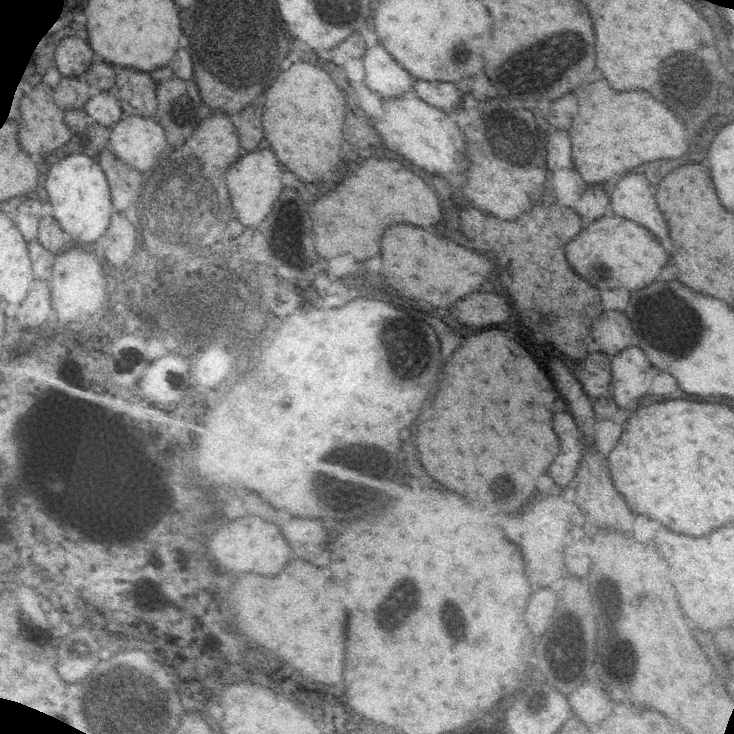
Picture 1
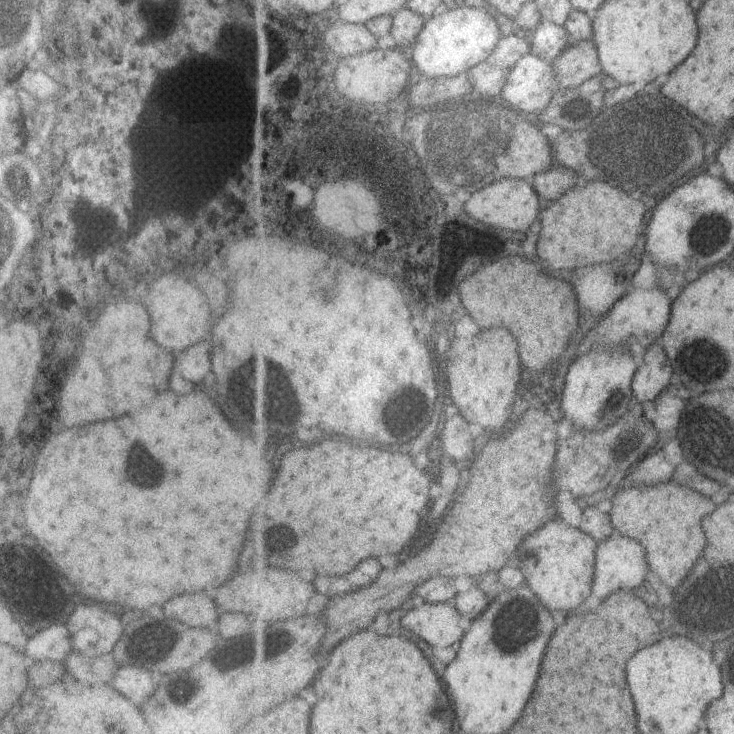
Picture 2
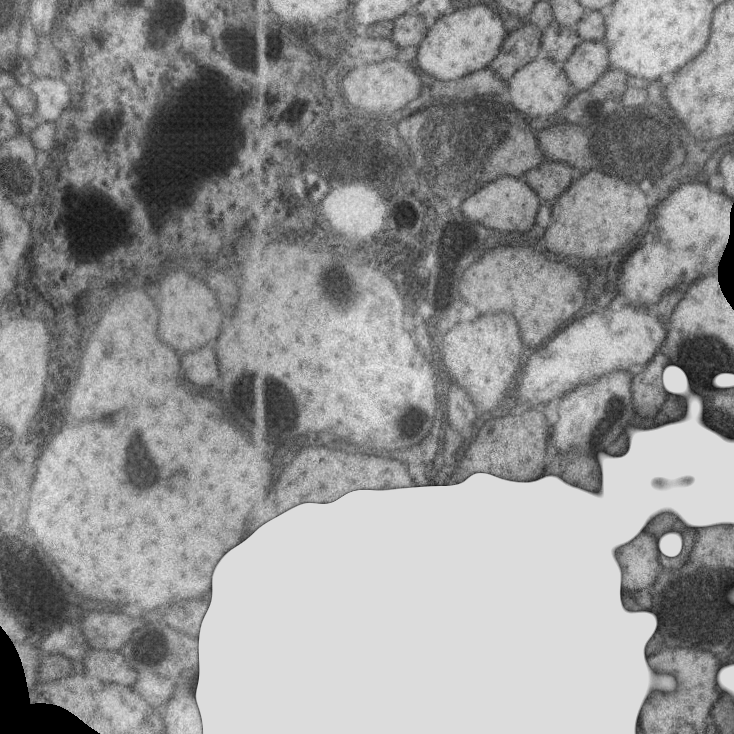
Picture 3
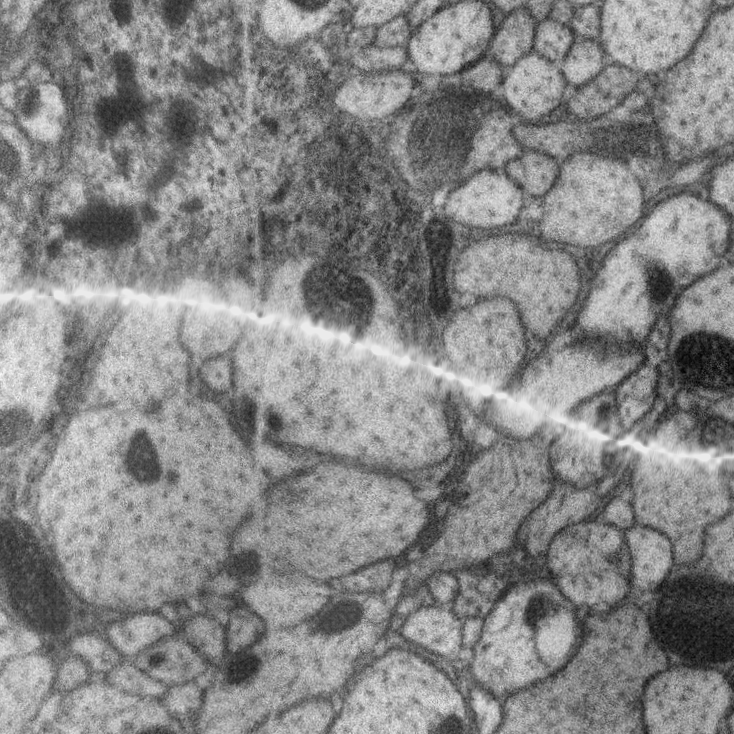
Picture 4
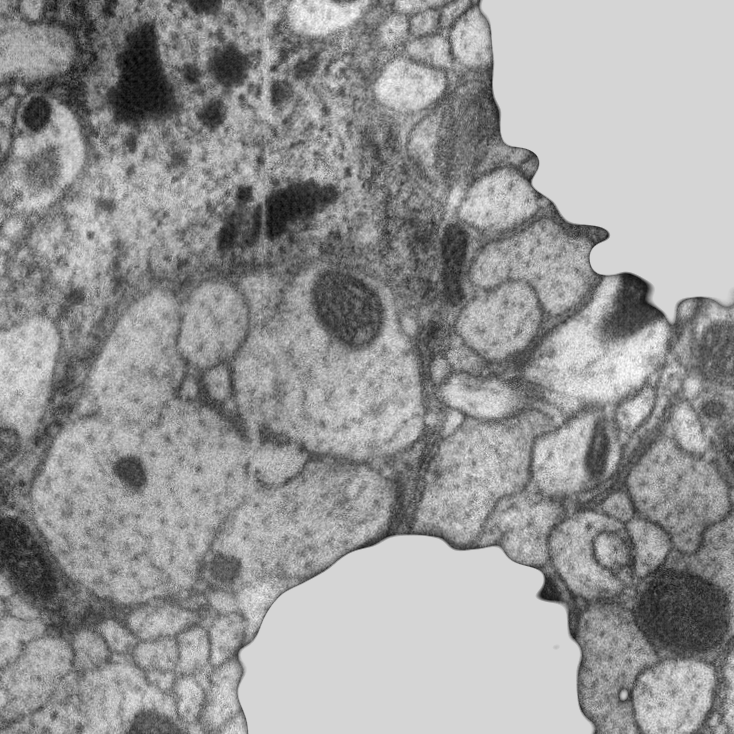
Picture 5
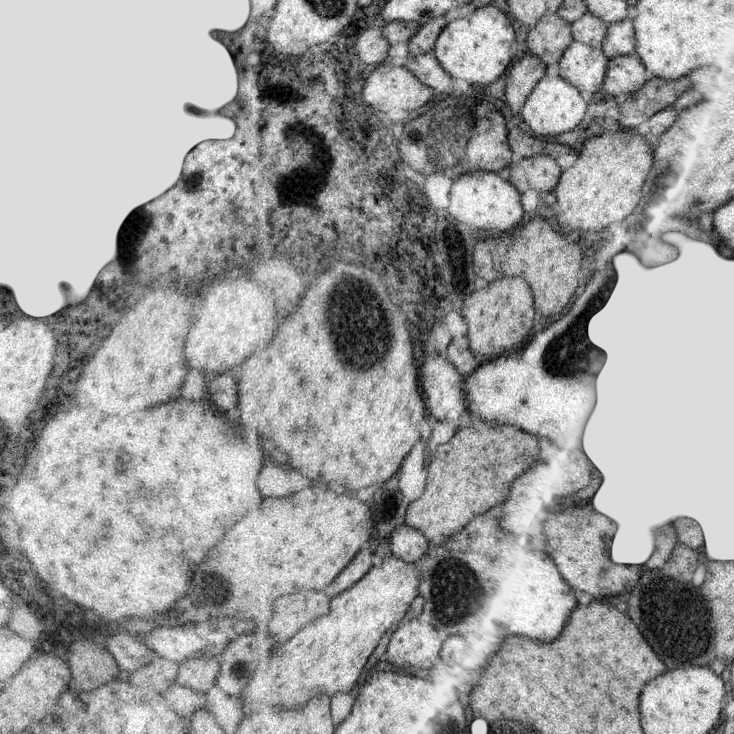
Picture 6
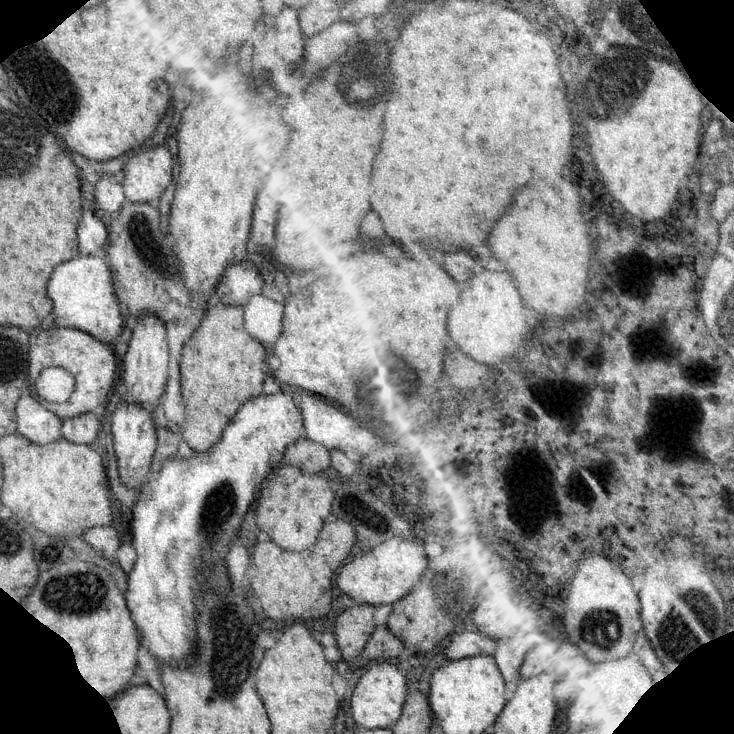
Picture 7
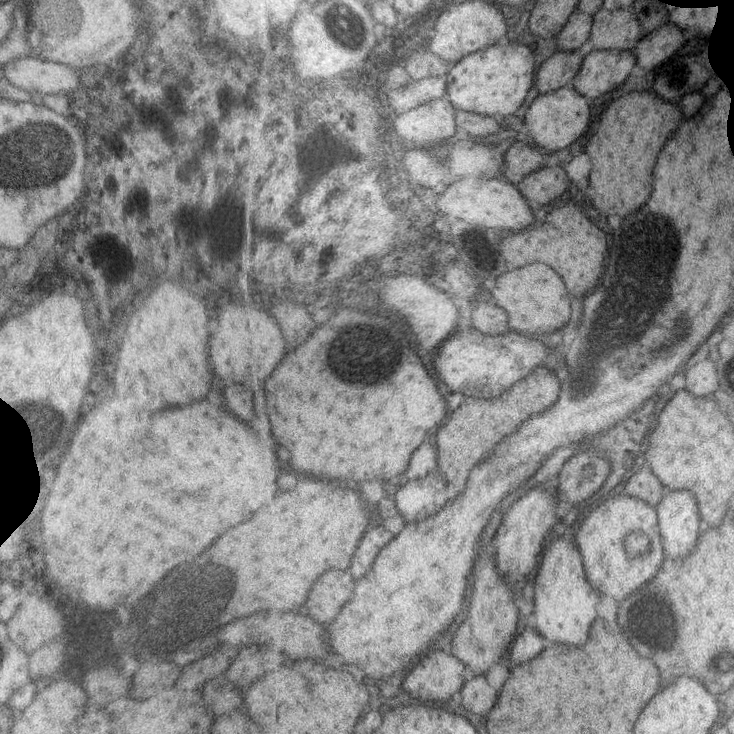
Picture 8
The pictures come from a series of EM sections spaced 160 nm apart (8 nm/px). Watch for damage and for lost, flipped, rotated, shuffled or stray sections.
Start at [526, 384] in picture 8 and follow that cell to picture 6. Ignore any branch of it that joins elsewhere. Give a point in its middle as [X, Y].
[471, 474]

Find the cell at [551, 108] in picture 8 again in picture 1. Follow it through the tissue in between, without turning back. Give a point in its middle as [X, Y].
[139, 139]

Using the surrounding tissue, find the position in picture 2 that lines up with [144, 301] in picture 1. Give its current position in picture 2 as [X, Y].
[364, 134]

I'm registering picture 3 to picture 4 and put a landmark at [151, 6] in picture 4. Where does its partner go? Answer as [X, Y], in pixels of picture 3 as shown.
[159, 4]

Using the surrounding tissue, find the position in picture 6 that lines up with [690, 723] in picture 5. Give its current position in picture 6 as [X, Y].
[698, 732]

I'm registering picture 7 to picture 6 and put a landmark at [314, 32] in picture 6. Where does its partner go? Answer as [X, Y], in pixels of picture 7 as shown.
[595, 598]

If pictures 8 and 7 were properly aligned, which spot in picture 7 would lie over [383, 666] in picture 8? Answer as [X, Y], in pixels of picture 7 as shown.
[187, 131]

